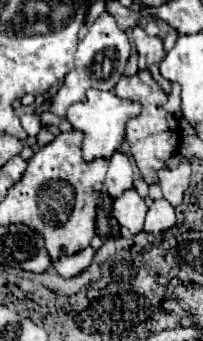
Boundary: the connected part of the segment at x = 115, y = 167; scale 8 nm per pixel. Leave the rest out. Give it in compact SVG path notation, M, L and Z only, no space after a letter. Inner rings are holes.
M116 150L110 158L110 168L106 174L106 190L112 198L118 198L124 190L132 188L132 180L134 180L134 170L132 170L132 162L130 158Z

